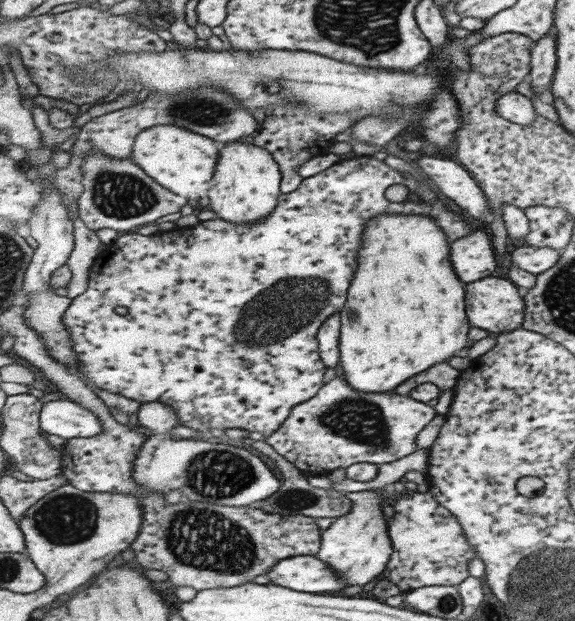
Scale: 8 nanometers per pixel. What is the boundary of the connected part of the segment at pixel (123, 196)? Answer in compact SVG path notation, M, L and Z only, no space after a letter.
M91 152L83 158L83 185L86 192L77 203L80 218L93 231L103 228L119 232L135 232L142 226L155 223L163 216L181 212L187 198L177 196L149 176L135 160L115 160L101 152Z

